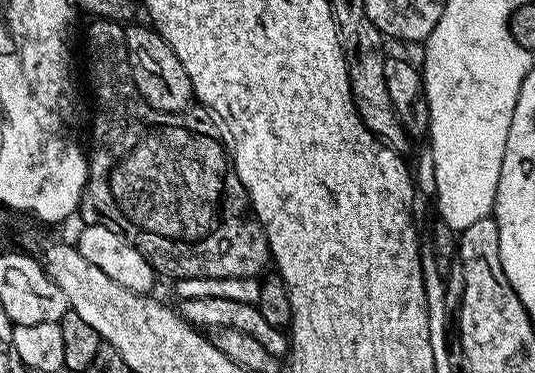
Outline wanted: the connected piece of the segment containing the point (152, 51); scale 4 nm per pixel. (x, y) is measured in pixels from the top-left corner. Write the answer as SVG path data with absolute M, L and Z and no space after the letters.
M131 25L126 28L128 61L132 66L133 81L136 82L141 97L155 112L163 114L164 111L167 115L177 114L178 116L187 111L193 103L195 90L189 81L189 73L185 73L185 65L177 61L177 53L173 53L169 41L165 41L165 37L161 37L154 27L135 26Z

